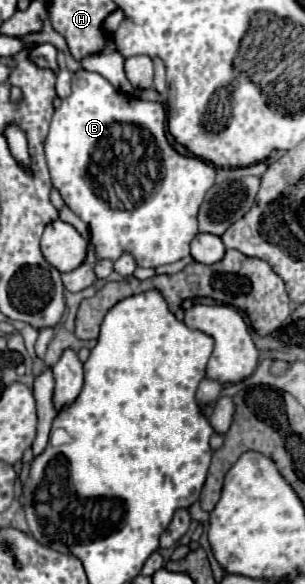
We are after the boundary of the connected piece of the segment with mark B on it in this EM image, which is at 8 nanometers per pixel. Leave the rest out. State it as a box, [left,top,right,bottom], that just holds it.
[44,70,216,268]

